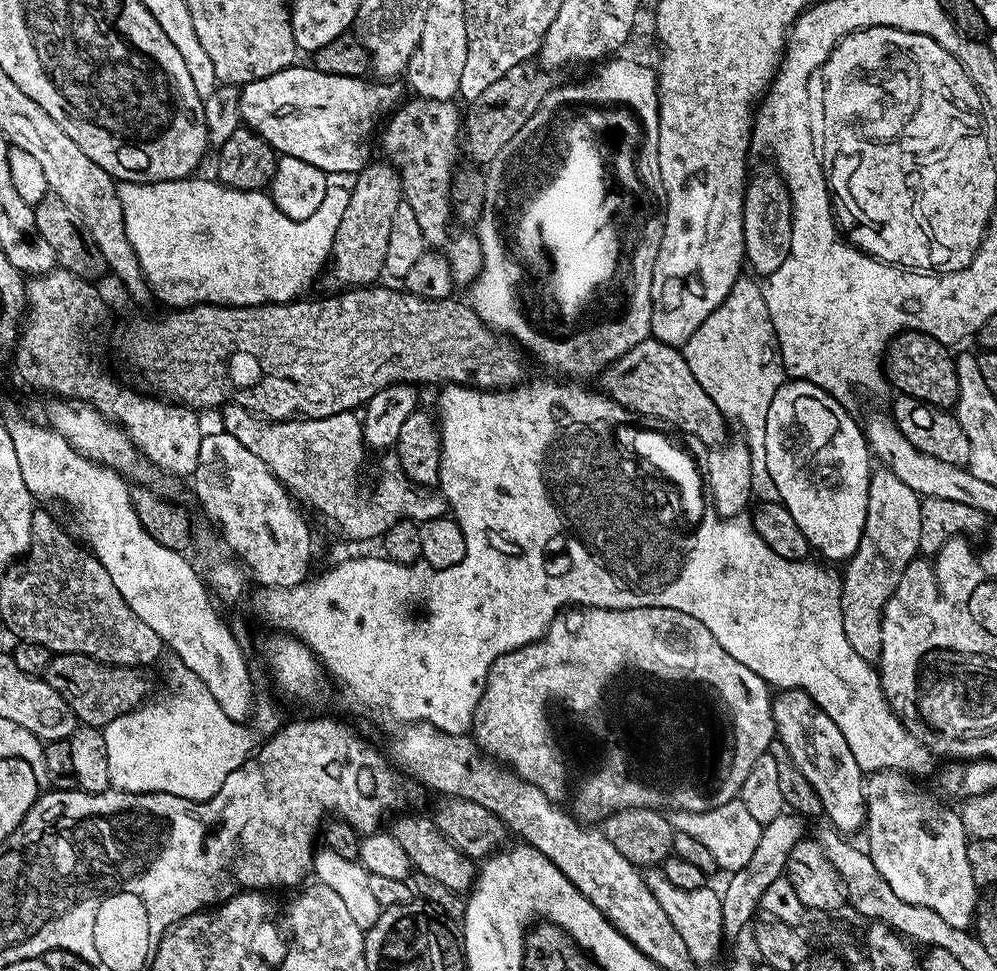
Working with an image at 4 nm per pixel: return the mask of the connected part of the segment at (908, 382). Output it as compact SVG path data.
M903 331L895 340L891 341L886 353L888 368L892 371L892 380L900 387L899 391L905 396L918 398L923 404L930 404L933 408L951 409L958 398L958 374L956 373L956 362L949 345L938 342L925 332Z

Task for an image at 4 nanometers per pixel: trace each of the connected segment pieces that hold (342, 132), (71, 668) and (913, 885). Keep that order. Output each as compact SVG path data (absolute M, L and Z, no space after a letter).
M293 66L278 74L270 74L270 78L243 85L240 88L241 121L253 132L266 138L266 142L270 142L270 146L280 156L302 158L302 162L310 162L310 166L318 166L318 170L326 174L360 172L370 162L371 156L368 155L372 152L372 144L374 148L372 131L375 130L376 123L378 128L385 117L400 107L406 96L405 85L400 82L377 82L372 78L334 77L320 73L313 66L300 67Z
M62 652L51 657L43 679L72 707L81 725L103 729L105 724L130 714L149 699L152 684L138 668L107 664L77 652Z
M895 770L873 772L864 782L864 807L866 809L866 833L868 857L878 866L878 874L890 882L890 890L902 898L902 902L914 902L914 906L926 906L934 910L949 926L971 929L976 914L978 887L971 874L967 846L970 838L964 833L960 813L955 807L943 808L924 792L912 788L907 775Z

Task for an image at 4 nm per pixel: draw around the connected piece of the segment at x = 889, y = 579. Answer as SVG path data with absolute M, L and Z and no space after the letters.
M922 502L917 504L916 506L916 532L868 532L868 525L863 524L863 536L859 540L858 550L852 555L851 559L849 559L844 568L846 568L845 572L842 572L841 577L841 590L840 590L840 609L842 610L842 618L843 618L843 630L845 631L846 640L850 643L850 646L853 647L855 651L859 655L861 655L862 659L868 663L874 664L879 661L881 654L881 618L883 616L883 611L885 608L886 602L889 601L890 595L893 594L894 590L898 586L898 582L901 581L901 574L905 572L906 566L909 562L917 557L920 549L921 542L921 506Z

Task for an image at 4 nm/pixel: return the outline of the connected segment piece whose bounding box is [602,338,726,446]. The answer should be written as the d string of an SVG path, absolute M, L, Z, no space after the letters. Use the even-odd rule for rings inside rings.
M646 339L633 349L618 357L616 361L603 369L604 388L607 399L613 405L628 408L630 412L636 413L637 417L661 419L664 425L673 426L680 432L685 432L685 437L695 438L707 446L720 446L725 443L724 424L726 417L722 410L714 404L710 395L706 394L698 384L694 375L690 372L683 351L675 344L667 344L661 340Z

